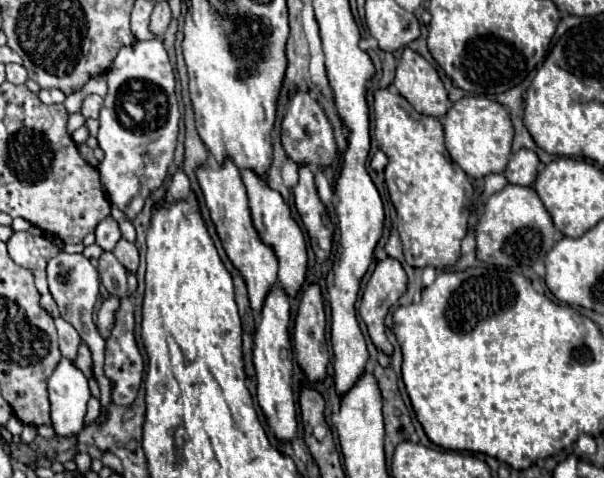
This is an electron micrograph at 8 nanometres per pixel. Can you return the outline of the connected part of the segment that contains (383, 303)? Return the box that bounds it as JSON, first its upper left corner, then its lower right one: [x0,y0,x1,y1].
[358,257,408,355]

